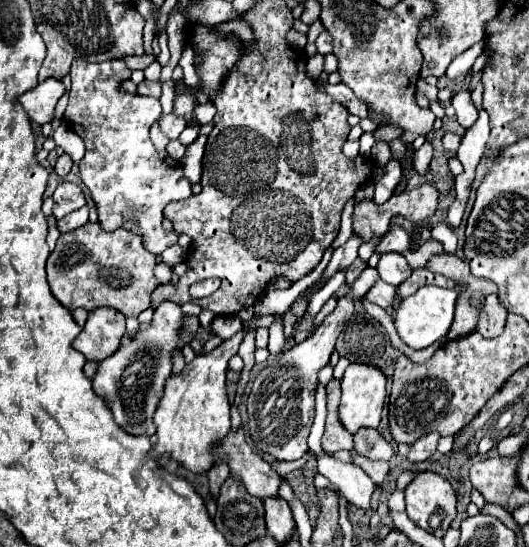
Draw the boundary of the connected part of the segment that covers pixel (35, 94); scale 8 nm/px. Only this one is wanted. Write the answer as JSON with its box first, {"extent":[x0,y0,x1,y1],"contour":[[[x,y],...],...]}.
{"extent":[19,79,65,125],"contour":[[[47,79],[47,81],[39,83],[35,89],[23,93],[19,97],[19,103],[25,107],[31,121],[45,125],[45,123],[51,123],[55,119],[53,117],[55,105],[63,97],[63,93],[65,93],[63,81]]]}

